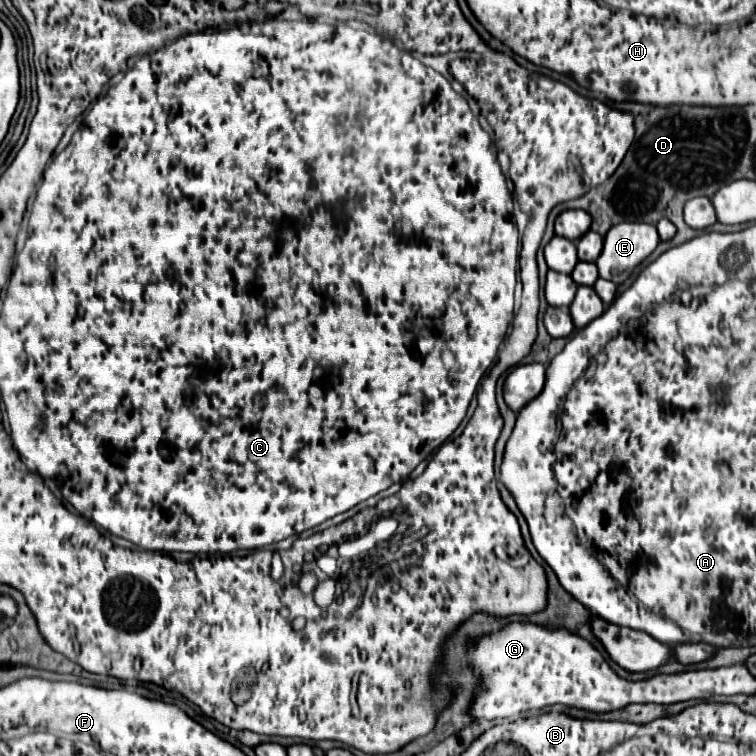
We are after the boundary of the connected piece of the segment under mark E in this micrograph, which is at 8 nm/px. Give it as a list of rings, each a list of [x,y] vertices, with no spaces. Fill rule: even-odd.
[[[622,222],[604,236],[604,250],[596,260],[600,278],[614,284],[628,280],[632,270],[644,262],[660,244],[656,226],[644,222]]]

